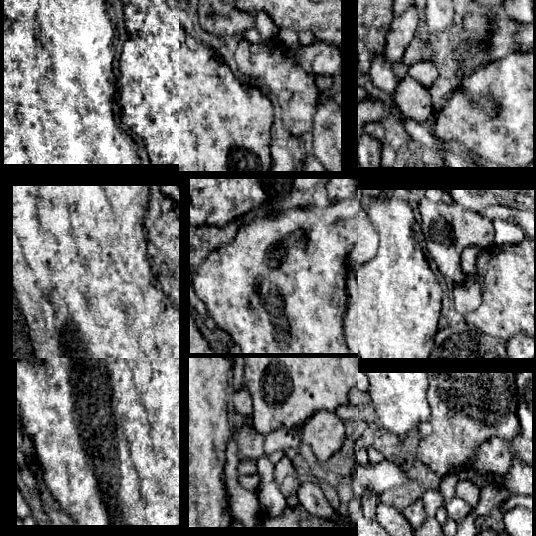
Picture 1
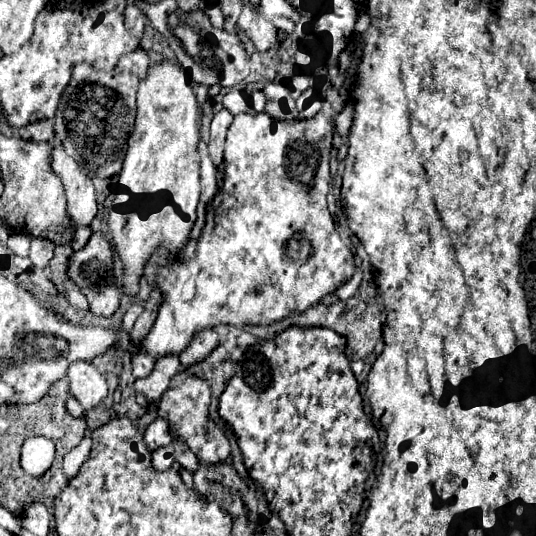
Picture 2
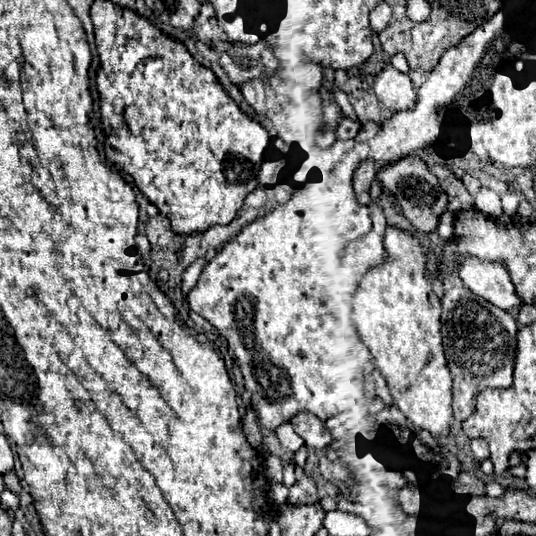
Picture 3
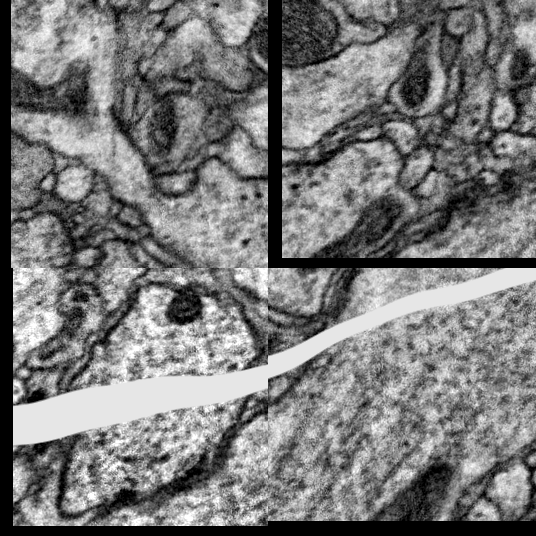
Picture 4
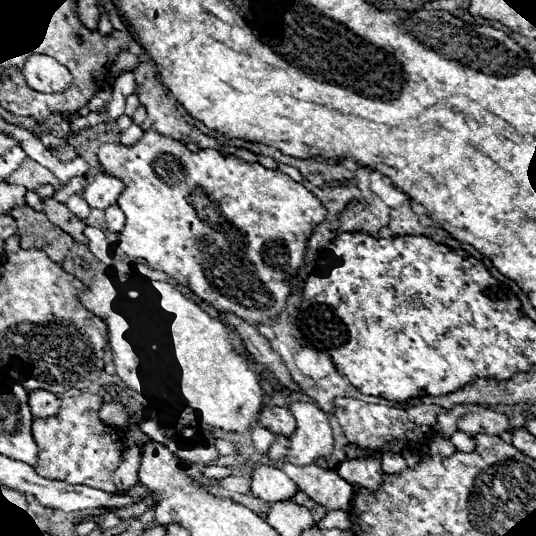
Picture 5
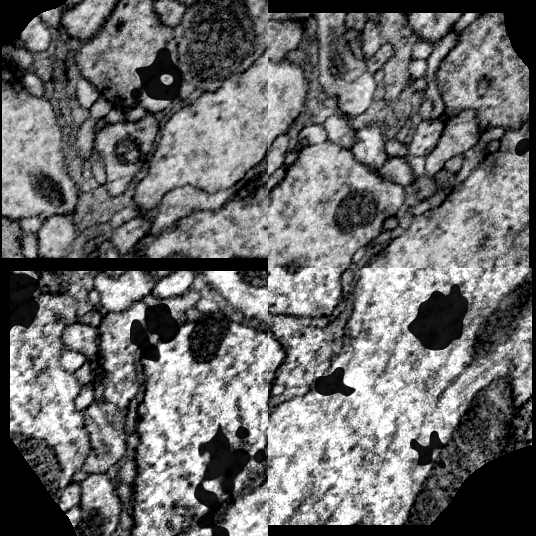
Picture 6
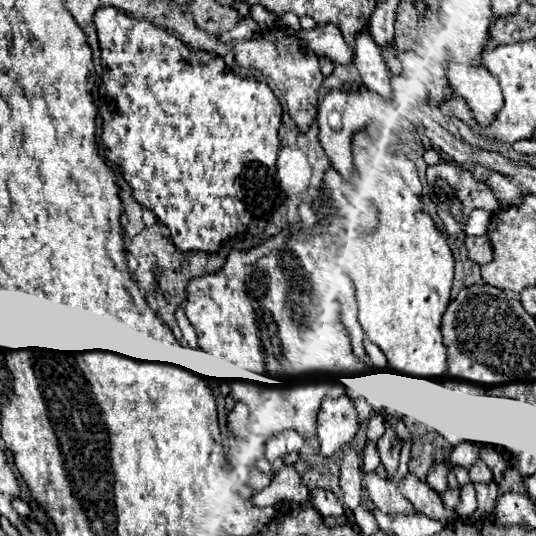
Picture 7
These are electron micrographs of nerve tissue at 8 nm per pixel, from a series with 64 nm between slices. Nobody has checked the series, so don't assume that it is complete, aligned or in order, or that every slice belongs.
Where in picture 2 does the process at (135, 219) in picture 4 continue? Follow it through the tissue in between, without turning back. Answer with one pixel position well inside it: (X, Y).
(142, 363)

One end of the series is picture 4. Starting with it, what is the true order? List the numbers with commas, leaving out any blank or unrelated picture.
4, 3, 2, 6, 1, 7, 5

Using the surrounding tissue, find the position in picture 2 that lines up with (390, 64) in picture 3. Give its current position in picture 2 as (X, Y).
(84, 411)

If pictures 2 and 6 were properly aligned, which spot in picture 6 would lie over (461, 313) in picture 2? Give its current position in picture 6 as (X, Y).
(390, 409)

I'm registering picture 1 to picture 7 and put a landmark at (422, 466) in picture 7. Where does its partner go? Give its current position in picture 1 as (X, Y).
(400, 497)

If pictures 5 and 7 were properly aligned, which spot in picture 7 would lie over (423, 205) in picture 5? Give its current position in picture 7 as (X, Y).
(109, 219)

